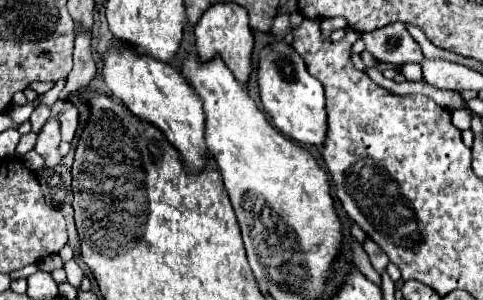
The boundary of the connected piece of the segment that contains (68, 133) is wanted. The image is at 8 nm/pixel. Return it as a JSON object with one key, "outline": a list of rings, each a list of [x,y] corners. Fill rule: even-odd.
{"outline":[[[72,107],[72,109],[66,109],[64,113],[60,113],[60,131],[62,131],[62,141],[72,141],[74,139],[74,133],[78,129],[78,109]]]}

